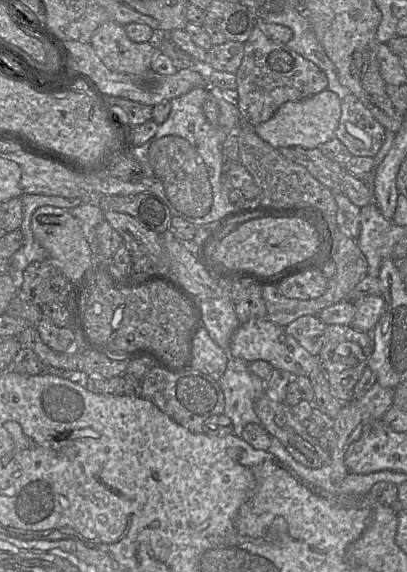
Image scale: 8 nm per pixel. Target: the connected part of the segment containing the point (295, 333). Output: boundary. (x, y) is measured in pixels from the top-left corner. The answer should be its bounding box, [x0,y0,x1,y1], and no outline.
[284,316,326,356]

